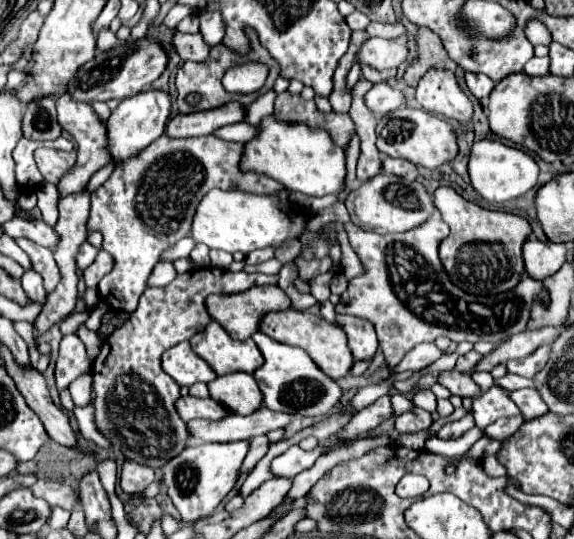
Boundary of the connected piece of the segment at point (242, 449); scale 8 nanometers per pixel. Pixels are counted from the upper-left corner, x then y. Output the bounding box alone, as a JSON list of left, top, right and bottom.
[161,441,249,523]

